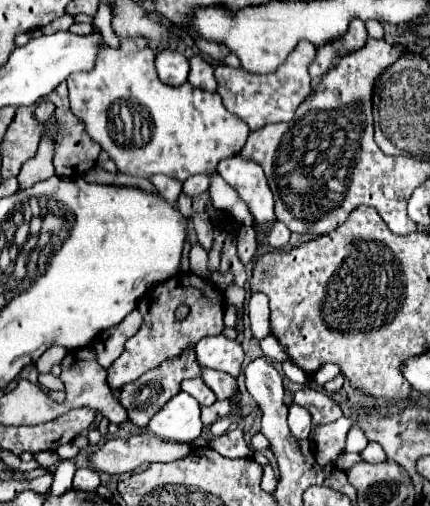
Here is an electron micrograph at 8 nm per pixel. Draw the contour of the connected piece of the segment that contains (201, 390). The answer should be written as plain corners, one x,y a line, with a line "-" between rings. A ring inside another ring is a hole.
200,377
198,379
186,379
182,383
182,391
192,395
200,405
212,405
216,401
216,395
212,393
212,389

